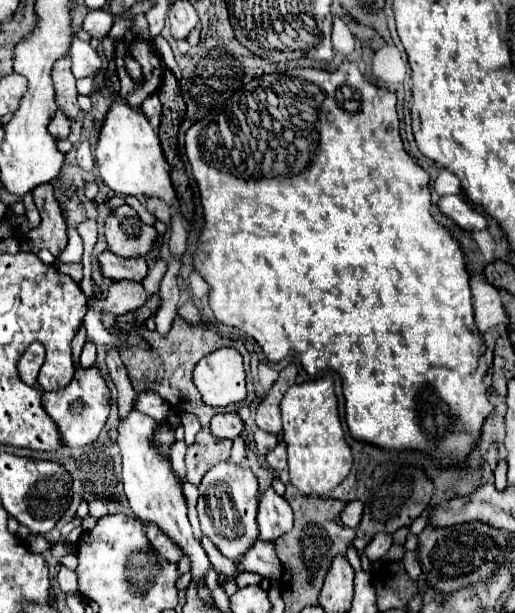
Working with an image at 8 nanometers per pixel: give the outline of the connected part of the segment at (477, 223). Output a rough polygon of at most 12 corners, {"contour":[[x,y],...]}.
{"contour":[[441,196],[437,210],[463,230],[485,230],[485,218],[459,196]]}

